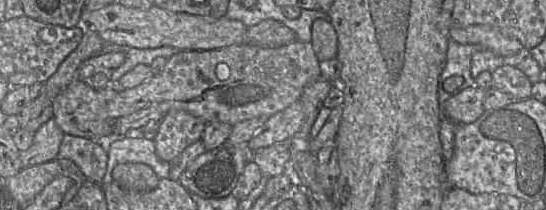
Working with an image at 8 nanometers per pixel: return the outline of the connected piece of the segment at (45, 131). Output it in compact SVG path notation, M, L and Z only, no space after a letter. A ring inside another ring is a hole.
M52 118L44 123L35 133L29 149L20 152L23 168L57 160L63 131Z

